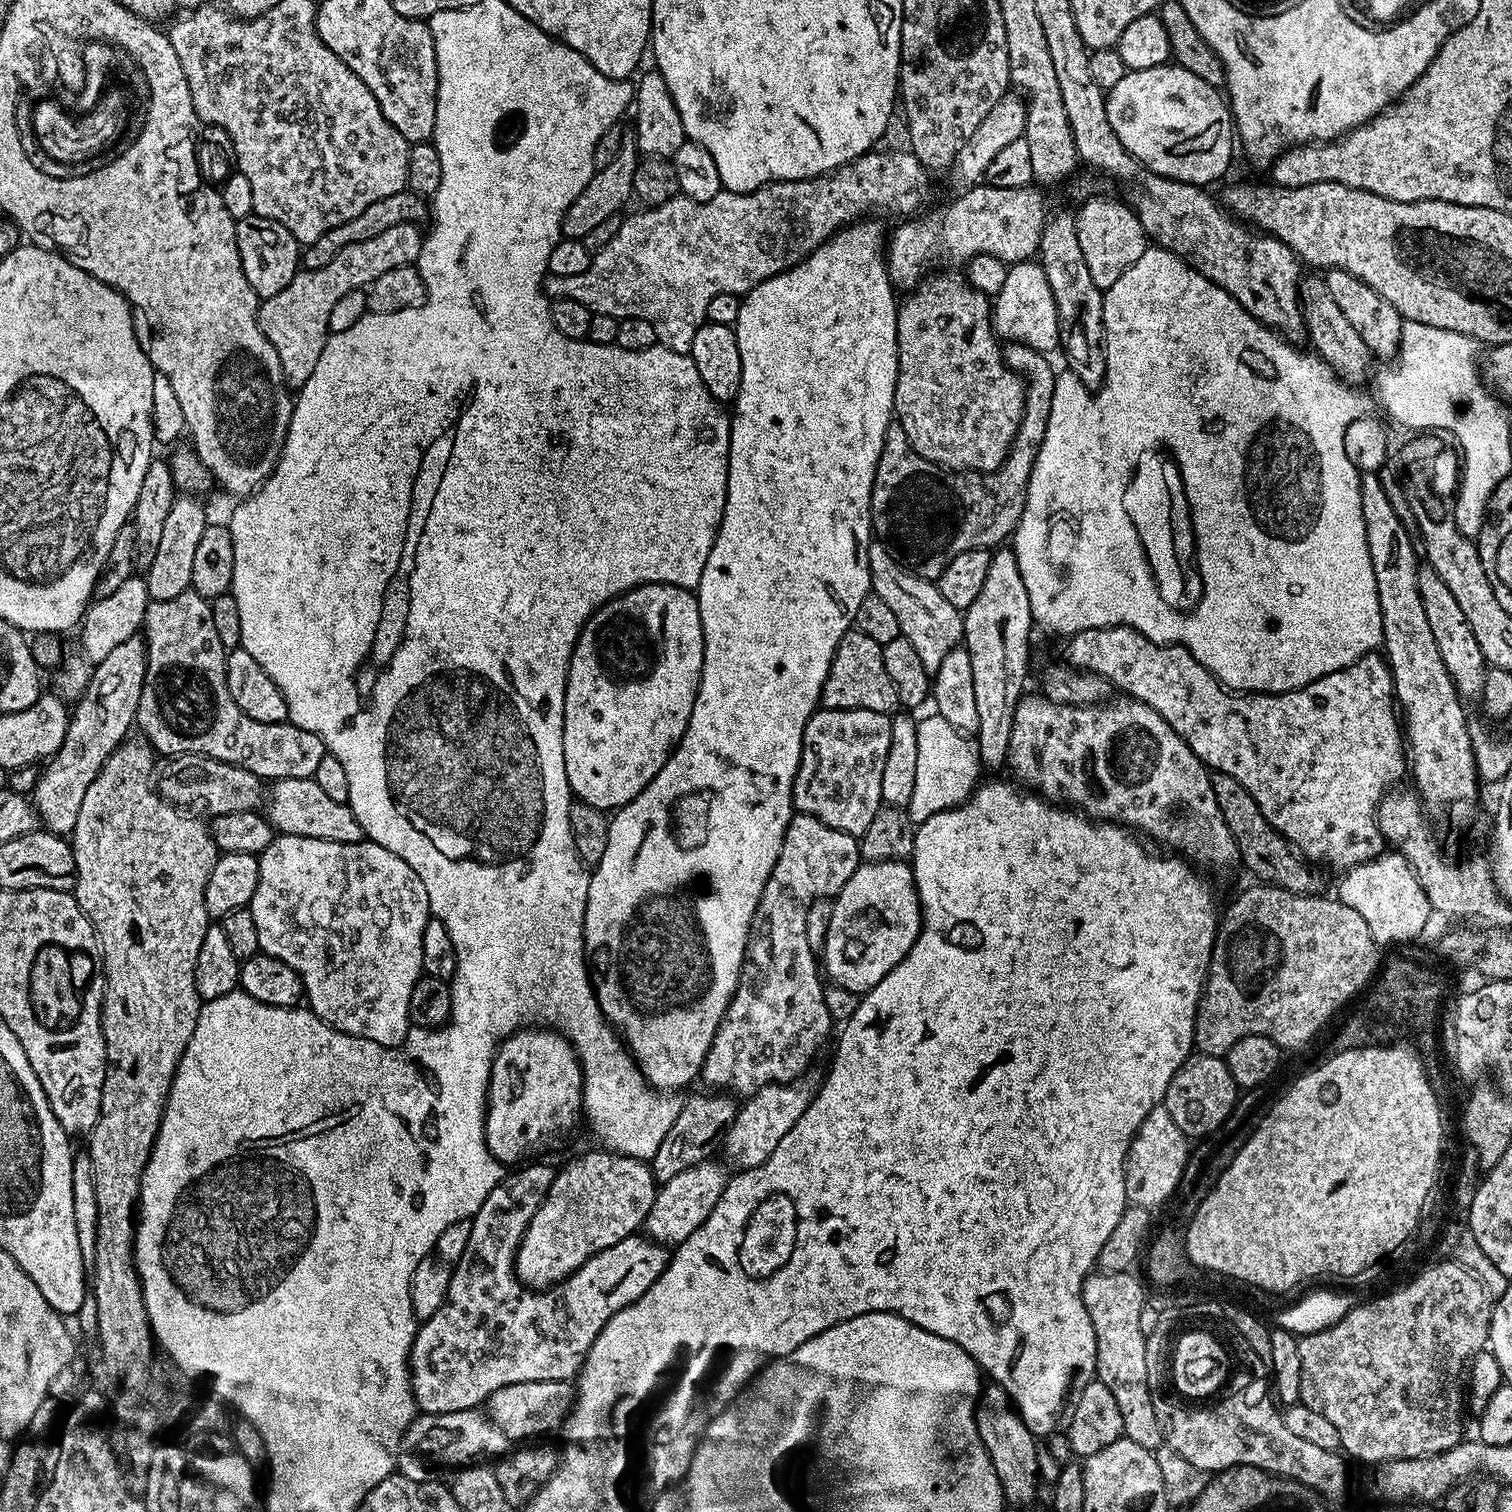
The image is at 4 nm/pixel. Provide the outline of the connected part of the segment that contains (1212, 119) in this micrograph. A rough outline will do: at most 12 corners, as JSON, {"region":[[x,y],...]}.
{"region":[[1175,62],[1104,105],[1138,163],[1208,186],[1232,160],[1217,89]]}

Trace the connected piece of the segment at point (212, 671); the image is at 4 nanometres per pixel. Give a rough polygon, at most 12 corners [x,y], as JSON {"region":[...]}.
{"region":[[151,601],[134,724],[265,782],[307,780],[326,749],[230,698],[210,601]]}

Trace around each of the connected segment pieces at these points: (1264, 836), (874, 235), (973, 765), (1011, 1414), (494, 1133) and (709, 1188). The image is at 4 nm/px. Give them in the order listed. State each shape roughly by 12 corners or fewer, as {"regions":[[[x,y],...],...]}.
{"regions":[[[1213,771],[1218,810],[1257,881],[1319,893],[1309,861],[1266,822],[1230,774]],[[865,218],[752,288],[684,737],[584,950],[699,1077],[872,592],[898,296]],[[939,713],[917,721],[915,824],[963,804],[976,740]],[[989,1383],[978,1401],[1009,1505],[1036,1500],[1042,1477],[1038,1438],[1012,1397]],[[540,1026],[492,1057],[484,1141],[505,1166],[567,1146],[584,1069]],[[715,1159],[659,1185],[642,1225],[681,1244],[710,1218],[730,1179]]]}

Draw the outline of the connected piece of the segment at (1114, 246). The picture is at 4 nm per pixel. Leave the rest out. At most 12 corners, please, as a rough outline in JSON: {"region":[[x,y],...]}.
{"region":[[1088,198],[1076,216],[1090,278],[1107,290],[1150,238],[1127,203]]}

